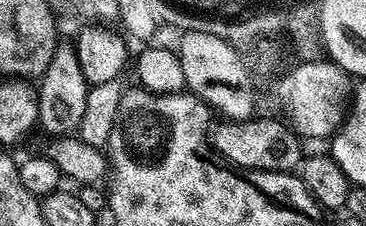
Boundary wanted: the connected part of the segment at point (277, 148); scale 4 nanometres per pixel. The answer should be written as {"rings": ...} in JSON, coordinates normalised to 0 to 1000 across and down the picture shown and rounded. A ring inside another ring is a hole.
{"rings":[[[691,522],[678,535],[579,531],[560,580],[560,624],[579,668],[637,739],[710,748],[719,761],[806,757],[822,717],[822,624],[779,558],[738,522]]]}

